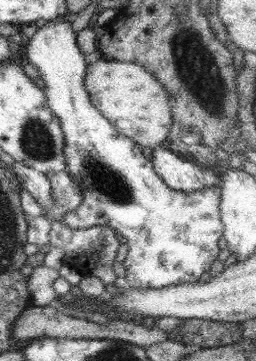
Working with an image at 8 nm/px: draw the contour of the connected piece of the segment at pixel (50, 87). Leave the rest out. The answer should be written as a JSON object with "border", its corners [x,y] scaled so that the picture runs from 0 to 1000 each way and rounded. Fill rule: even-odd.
{"border":[[[242,47],[184,55],[109,105],[98,141],[109,177],[152,202],[184,302],[223,332],[215,343],[246,371],[250,474],[309,512],[324,551],[301,576],[242,604],[238,620],[285,643],[371,623],[422,626],[488,659],[500,695],[477,734],[492,753],[492,795],[645,798],[672,787],[762,784],[785,759],[820,753],[828,726],[855,704],[848,665],[863,659],[871,632],[852,576],[859,521],[828,515],[734,535],[652,521],[602,474],[594,449],[559,435],[547,407],[520,388],[461,371],[355,291],[348,260],[324,235],[348,166],[301,133],[293,100],[297,89],[277,83],[273,58]]]}

